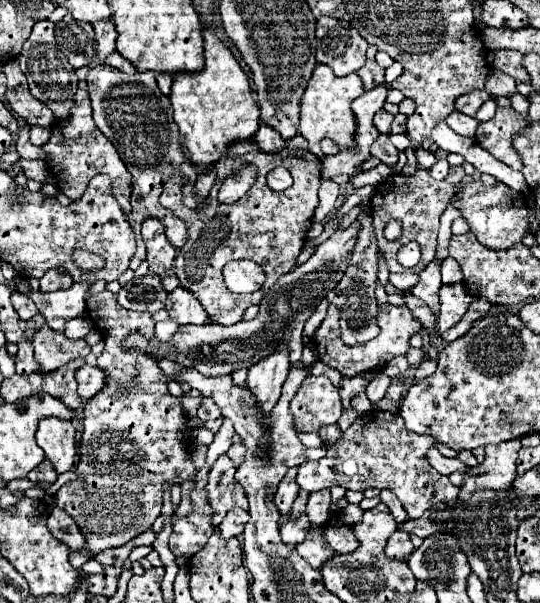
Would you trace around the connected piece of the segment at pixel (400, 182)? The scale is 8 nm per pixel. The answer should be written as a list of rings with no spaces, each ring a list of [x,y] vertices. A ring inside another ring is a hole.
[[[450,167],[450,173],[446,175],[446,179],[436,181],[430,177],[430,173],[426,169],[418,169],[412,177],[406,177],[402,173],[394,173],[390,175],[384,183],[380,183],[376,187],[376,195],[370,201],[370,209],[372,209],[372,219],[374,219],[374,229],[376,229],[376,239],[378,239],[378,247],[380,251],[386,255],[386,263],[390,267],[390,273],[400,273],[404,267],[398,263],[396,253],[400,247],[404,247],[410,241],[416,241],[422,249],[422,259],[416,267],[412,267],[412,273],[420,273],[436,255],[436,237],[438,237],[438,221],[444,213],[444,209],[448,207],[450,197],[458,191],[458,187],[462,187],[462,177],[464,177],[464,169],[462,167]],[[398,219],[404,225],[404,235],[398,241],[388,241],[384,237],[384,227],[388,221]]]

